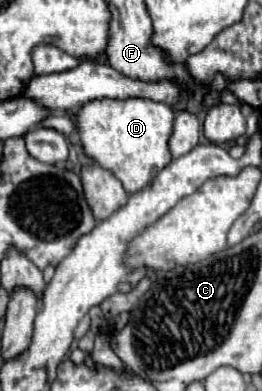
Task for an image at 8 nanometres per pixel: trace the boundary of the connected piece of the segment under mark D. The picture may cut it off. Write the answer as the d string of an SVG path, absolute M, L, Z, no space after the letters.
M101 99L85 103L75 113L75 125L83 153L115 173L127 193L135 193L171 163L167 141L173 129L173 117L175 113L169 105L151 99Z

